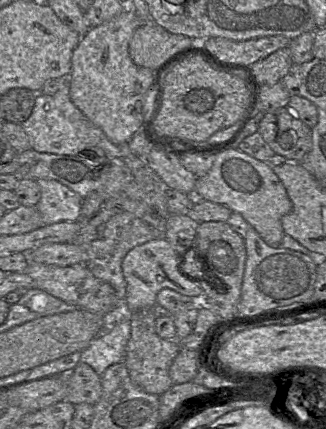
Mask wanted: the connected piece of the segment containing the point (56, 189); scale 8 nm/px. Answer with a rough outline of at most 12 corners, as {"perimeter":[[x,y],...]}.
{"perimeter":[[36,180],[44,225],[77,221],[82,198],[55,180]]}

